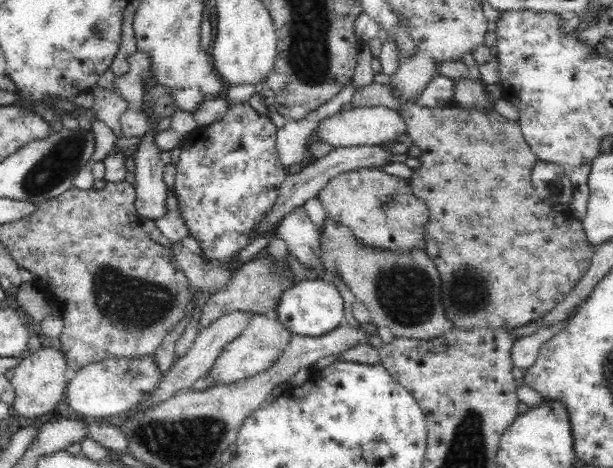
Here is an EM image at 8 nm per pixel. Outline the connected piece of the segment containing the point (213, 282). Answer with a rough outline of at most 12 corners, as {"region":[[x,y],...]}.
{"region":[[176,242],[170,254],[192,290],[210,298],[232,280],[230,266],[208,264]]}

